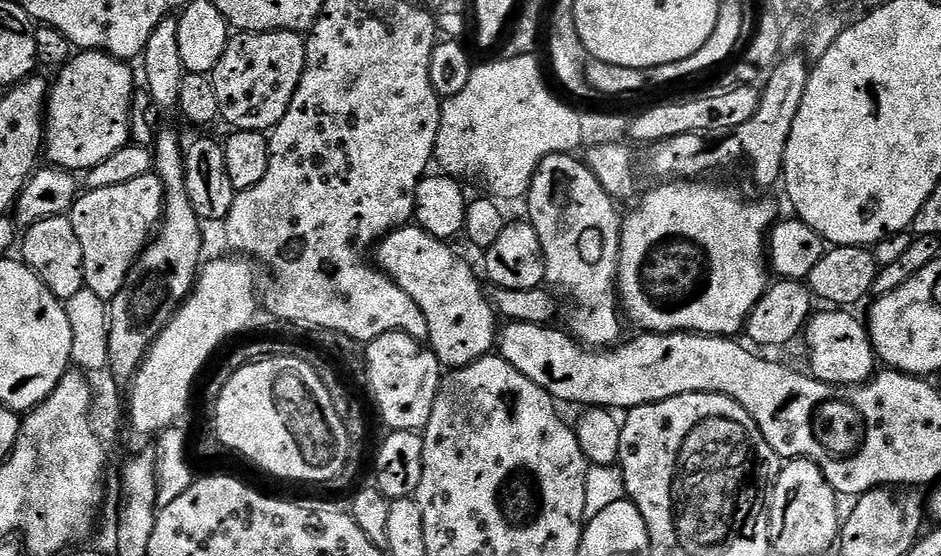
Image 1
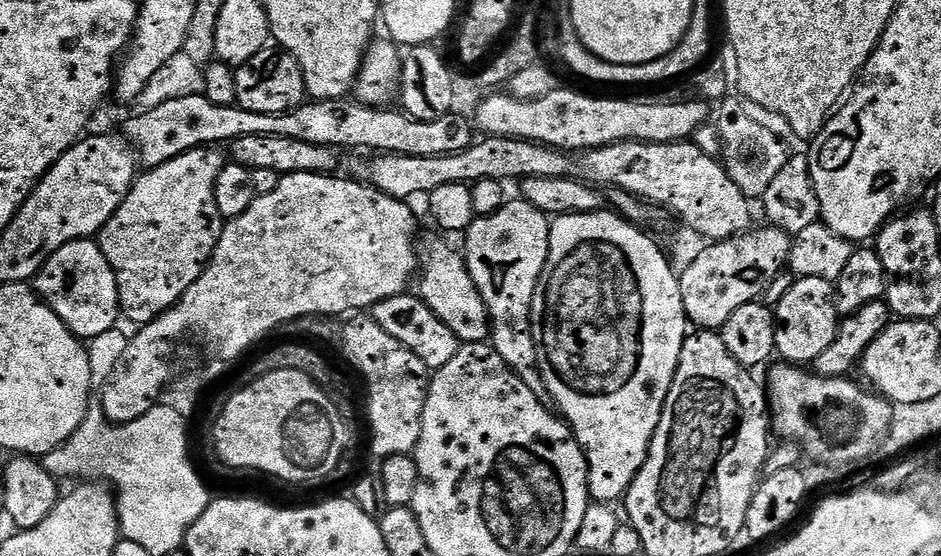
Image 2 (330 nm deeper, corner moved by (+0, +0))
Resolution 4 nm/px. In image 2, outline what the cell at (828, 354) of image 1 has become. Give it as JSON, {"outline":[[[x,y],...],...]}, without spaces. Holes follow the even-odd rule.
{"outline":[[[818,277],[793,279],[790,290],[774,305],[776,314],[776,356],[797,366],[811,365],[834,342],[841,317],[836,310],[833,281]]]}

